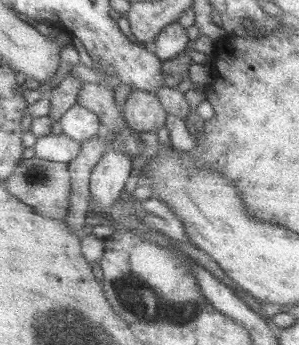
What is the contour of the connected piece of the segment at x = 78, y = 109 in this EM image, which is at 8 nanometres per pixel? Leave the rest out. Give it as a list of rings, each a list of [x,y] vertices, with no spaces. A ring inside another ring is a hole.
[[[81,104],[72,107],[63,116],[61,123],[64,133],[80,142],[86,142],[98,136],[105,128],[101,116]]]

